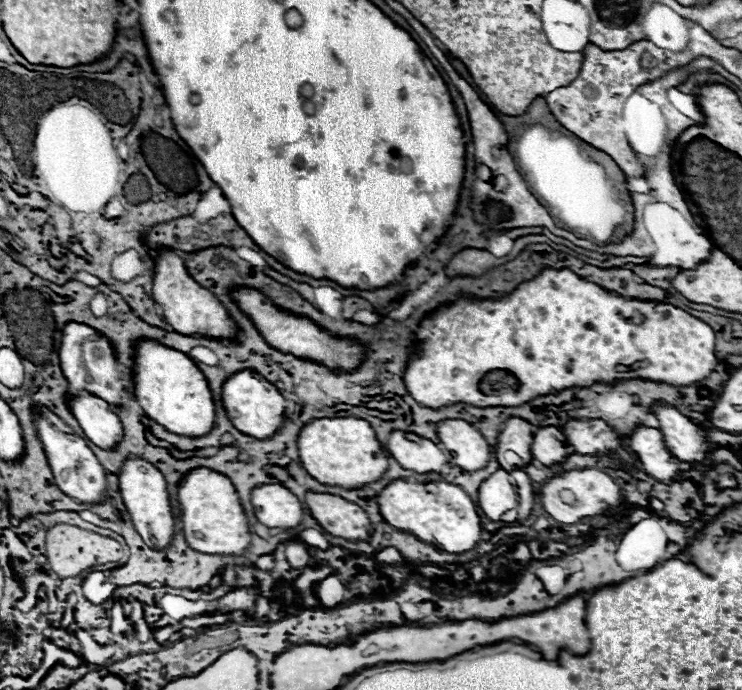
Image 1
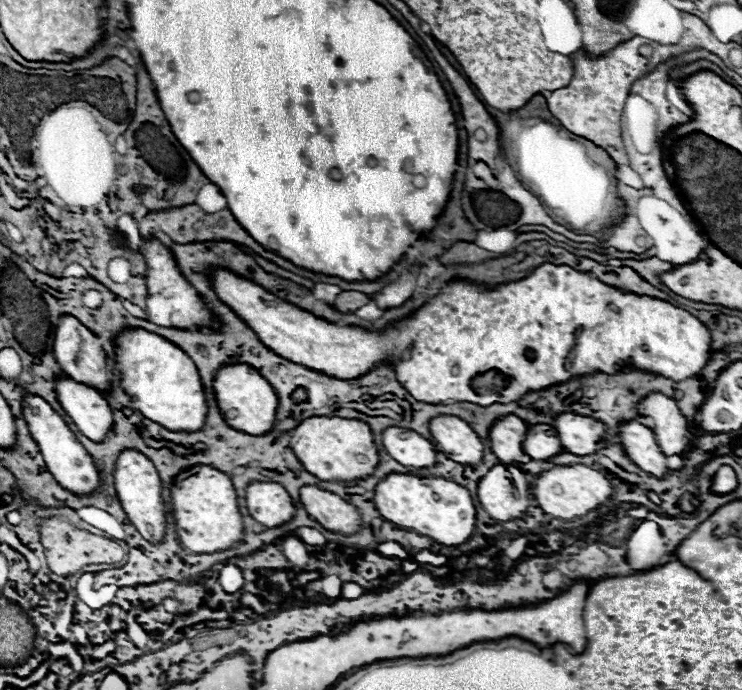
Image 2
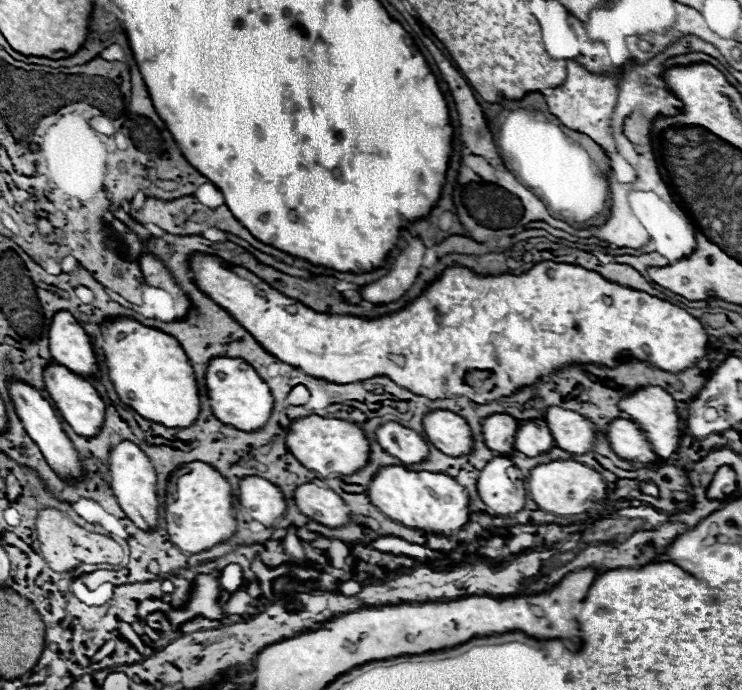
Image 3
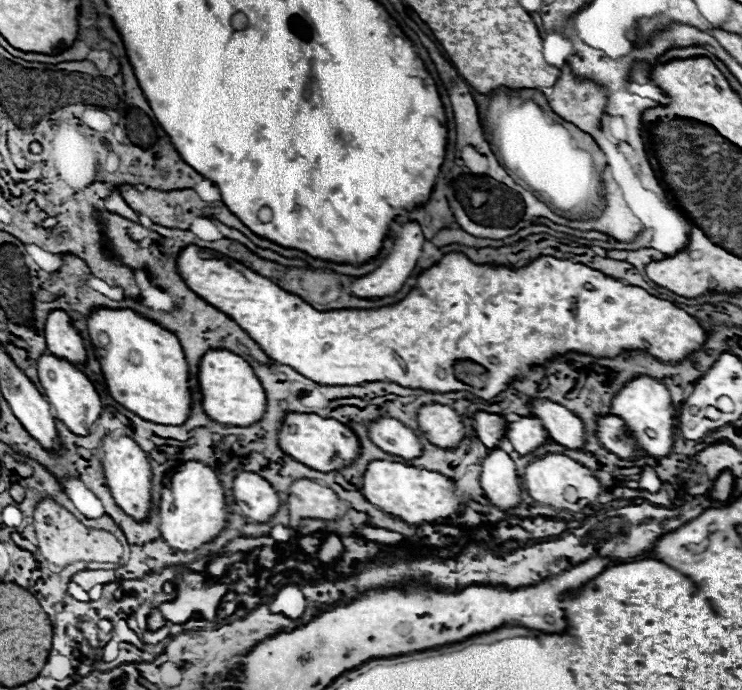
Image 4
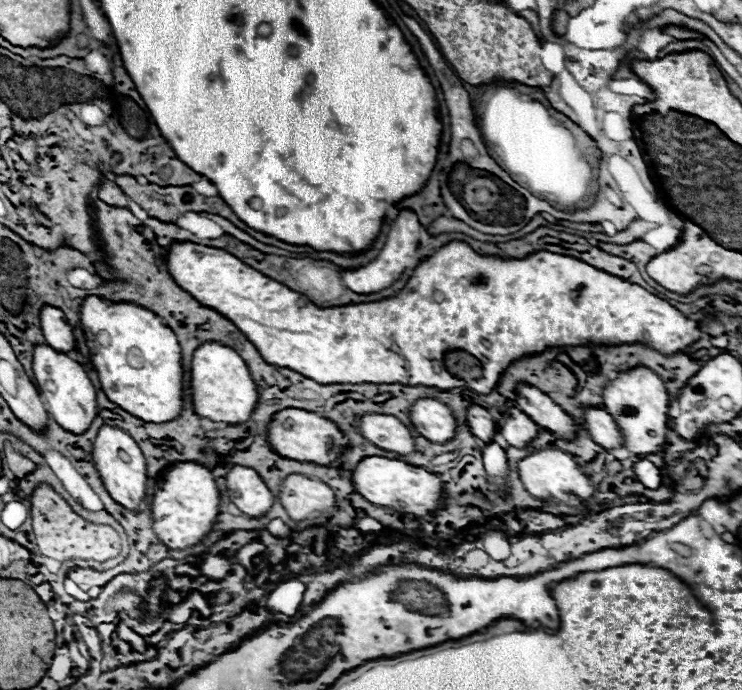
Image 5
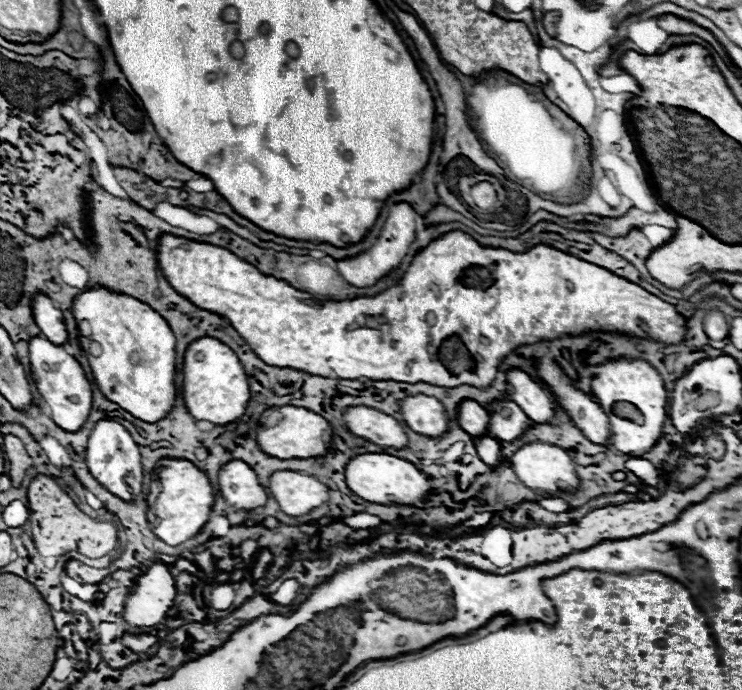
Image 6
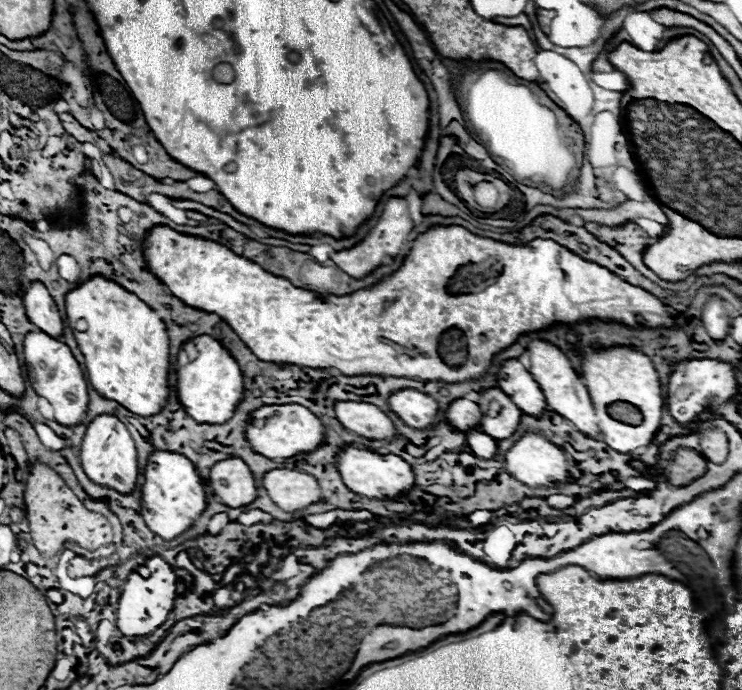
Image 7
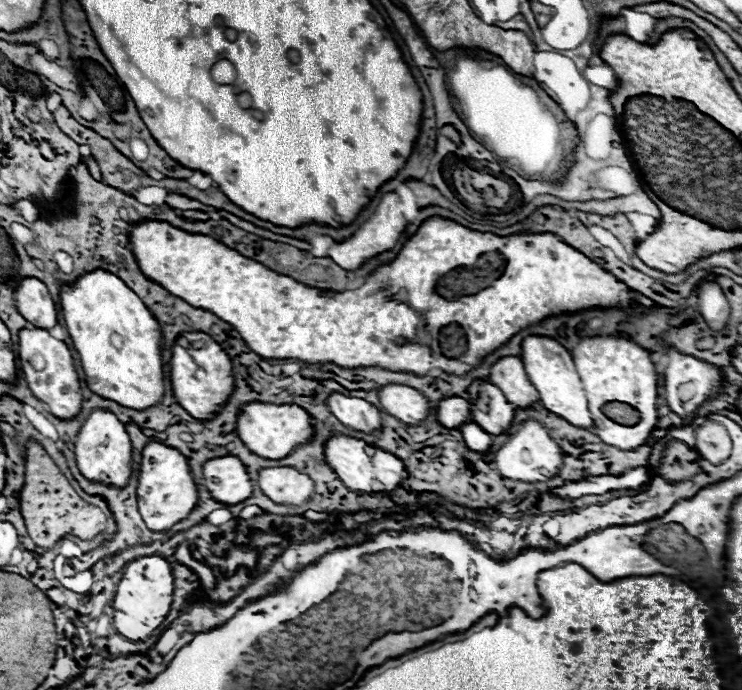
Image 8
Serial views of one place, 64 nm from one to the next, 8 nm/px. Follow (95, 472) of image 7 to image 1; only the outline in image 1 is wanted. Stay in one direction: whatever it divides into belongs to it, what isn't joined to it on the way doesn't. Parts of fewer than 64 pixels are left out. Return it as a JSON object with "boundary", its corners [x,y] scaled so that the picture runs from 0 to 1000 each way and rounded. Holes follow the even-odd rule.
{"boundary":[[[191,664],[170,667],[162,687],[162,716],[167,722],[173,745],[178,748],[181,765],[191,777],[191,783],[210,797],[226,794],[226,788],[235,783],[235,742],[229,733],[224,696],[216,687],[216,681],[210,681],[202,670]]]}

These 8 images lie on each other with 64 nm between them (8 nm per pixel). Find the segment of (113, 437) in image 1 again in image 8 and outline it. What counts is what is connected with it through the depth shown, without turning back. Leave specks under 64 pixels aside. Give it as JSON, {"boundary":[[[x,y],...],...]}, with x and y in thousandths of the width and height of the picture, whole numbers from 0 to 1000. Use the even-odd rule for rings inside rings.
{"boundary":[[[32,475],[27,481],[27,496],[24,496],[24,519],[27,519],[27,530],[30,530],[30,539],[32,539],[32,548],[38,554],[38,562],[43,565],[43,571],[62,583],[70,594],[70,600],[75,606],[84,606],[84,609],[97,609],[108,600],[111,594],[111,559],[108,559],[108,551],[105,551],[105,539],[102,539],[102,530],[100,530],[100,519],[94,513],[94,504],[84,496],[84,493],[75,493],[70,490],[62,478],[57,475]],[[54,513],[62,525],[59,536],[46,536],[43,533],[43,519]]]}

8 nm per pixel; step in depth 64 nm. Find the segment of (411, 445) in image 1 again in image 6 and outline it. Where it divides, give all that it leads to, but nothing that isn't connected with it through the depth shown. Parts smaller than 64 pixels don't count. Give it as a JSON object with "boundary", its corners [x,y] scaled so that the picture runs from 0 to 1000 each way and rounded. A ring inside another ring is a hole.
{"boundary":[[[469,591],[466,614],[474,623],[474,629],[485,629],[485,635],[496,635],[496,641],[501,643],[534,652],[550,646],[550,632],[539,612],[504,591]]]}

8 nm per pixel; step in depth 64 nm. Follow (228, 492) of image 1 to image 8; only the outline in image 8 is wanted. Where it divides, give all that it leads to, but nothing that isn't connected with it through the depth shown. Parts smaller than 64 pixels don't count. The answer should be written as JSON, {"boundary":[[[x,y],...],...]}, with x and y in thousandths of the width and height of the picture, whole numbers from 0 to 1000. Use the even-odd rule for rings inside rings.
{"boundary":[[[199,641],[191,655],[189,690],[186,690],[186,739],[197,757],[197,762],[208,771],[229,771],[237,759],[243,759],[253,745],[267,733],[267,707],[253,675],[253,667],[229,646]]]}

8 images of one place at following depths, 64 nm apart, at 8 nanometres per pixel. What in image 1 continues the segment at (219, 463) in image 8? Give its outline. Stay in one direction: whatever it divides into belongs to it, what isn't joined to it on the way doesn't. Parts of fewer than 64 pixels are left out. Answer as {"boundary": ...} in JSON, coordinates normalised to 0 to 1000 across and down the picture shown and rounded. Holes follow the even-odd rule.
{"boundary":[[[350,704],[340,713],[345,751],[361,765],[399,765],[410,751],[410,730],[385,704]]]}

